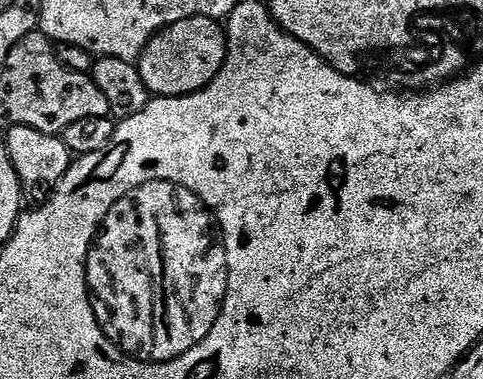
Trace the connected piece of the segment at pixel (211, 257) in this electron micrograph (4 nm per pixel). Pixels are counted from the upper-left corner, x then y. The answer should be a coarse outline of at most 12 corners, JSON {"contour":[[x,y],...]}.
{"contour":[[148,181],[86,255],[112,345],[172,361],[212,333],[226,244],[196,193]]}

